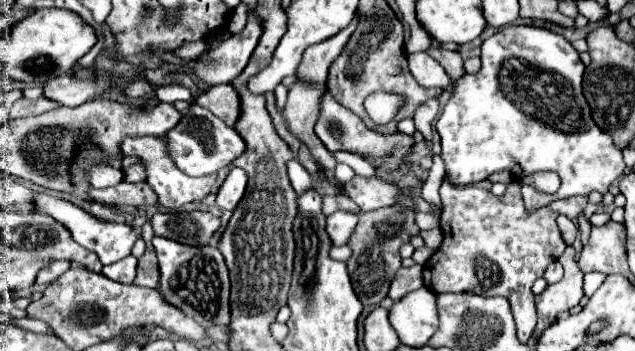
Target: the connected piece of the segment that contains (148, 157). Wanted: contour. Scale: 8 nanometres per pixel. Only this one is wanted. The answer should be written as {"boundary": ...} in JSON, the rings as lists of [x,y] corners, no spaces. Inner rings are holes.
{"boundary":[[[125,138],[123,140],[123,152],[125,154],[135,154],[135,156],[141,156],[145,166],[147,166],[147,182],[151,184],[151,188],[157,192],[159,196],[159,204],[165,206],[167,210],[173,210],[177,212],[183,204],[189,204],[189,202],[197,202],[197,200],[203,200],[209,192],[211,192],[211,186],[215,184],[215,178],[217,174],[211,174],[211,176],[201,176],[201,178],[191,178],[187,174],[181,174],[177,170],[177,166],[169,160],[169,156],[165,154],[165,138]]]}

